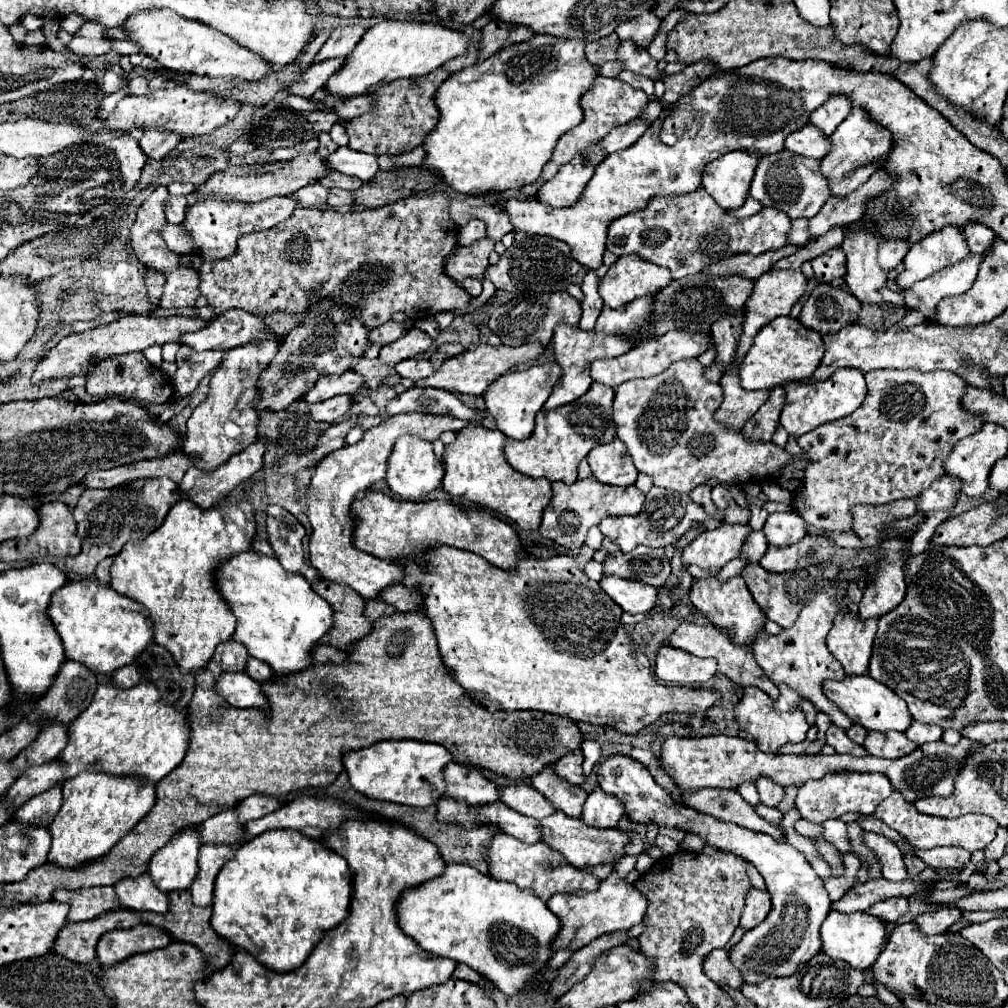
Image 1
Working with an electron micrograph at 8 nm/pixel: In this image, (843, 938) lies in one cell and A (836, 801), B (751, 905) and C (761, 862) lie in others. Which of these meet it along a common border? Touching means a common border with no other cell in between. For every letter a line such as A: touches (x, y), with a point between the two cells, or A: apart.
A: apart
B: apart
C: touches (820, 932)

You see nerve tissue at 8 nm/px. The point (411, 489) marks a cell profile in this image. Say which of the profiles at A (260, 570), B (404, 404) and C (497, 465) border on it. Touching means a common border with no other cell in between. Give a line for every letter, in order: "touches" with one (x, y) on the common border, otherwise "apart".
A: apart
B: apart
C: touches (443, 471)

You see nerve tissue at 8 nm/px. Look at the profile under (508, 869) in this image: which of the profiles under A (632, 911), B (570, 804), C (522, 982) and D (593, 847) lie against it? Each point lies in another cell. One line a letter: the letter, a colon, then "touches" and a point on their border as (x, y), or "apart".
A: touches (576, 892)
B: apart
C: touches (519, 886)
D: touches (570, 864)

